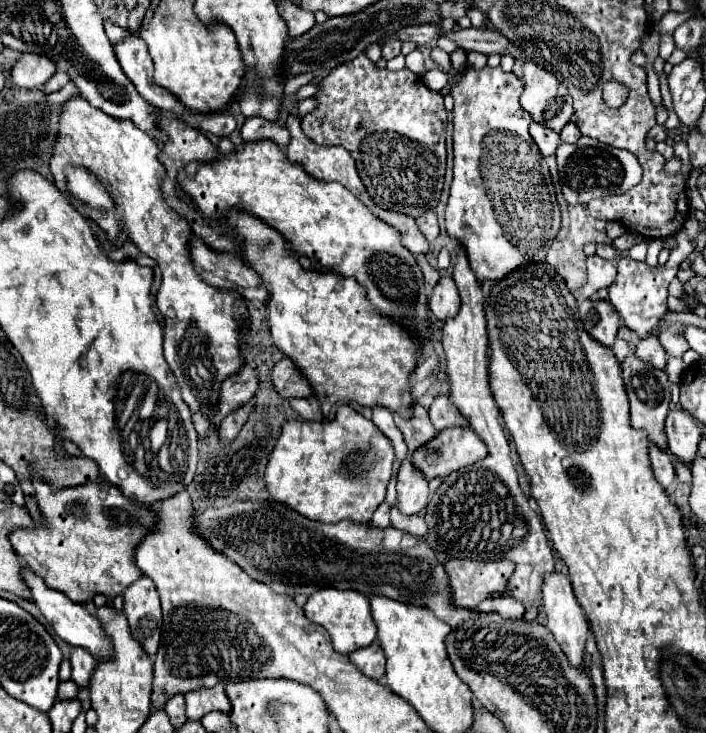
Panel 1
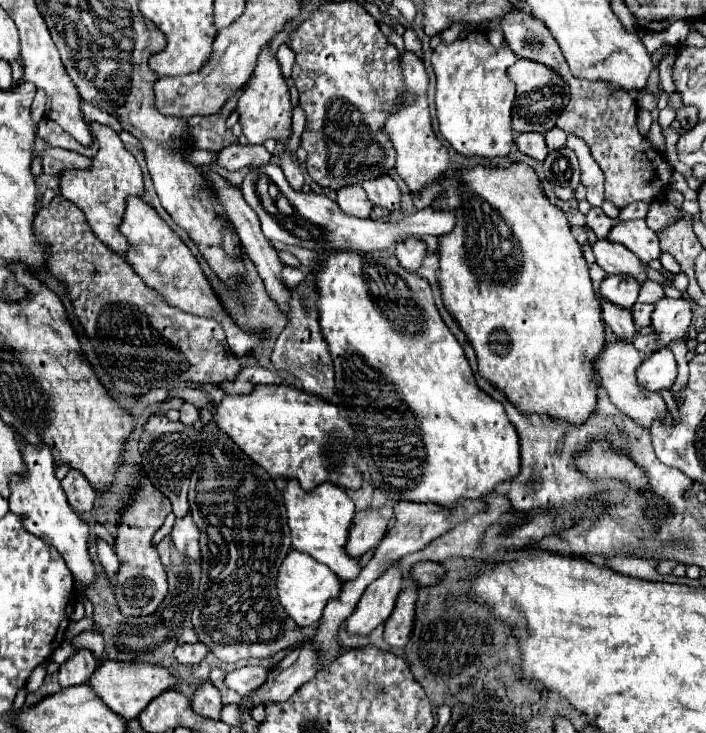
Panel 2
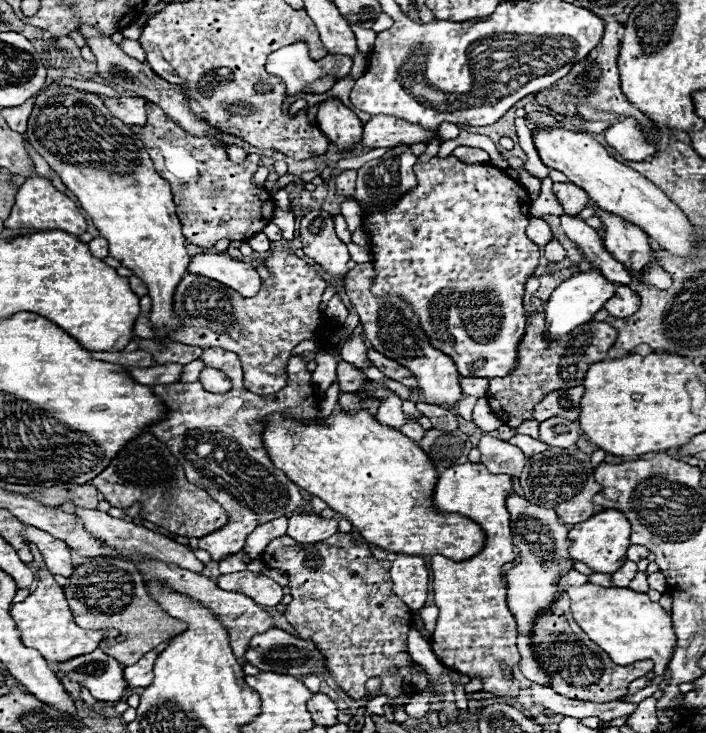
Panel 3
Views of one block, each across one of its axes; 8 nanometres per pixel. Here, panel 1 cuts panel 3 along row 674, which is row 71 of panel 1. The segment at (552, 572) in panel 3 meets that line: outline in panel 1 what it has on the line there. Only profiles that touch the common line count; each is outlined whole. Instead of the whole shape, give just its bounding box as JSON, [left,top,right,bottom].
[520,62,572,132]

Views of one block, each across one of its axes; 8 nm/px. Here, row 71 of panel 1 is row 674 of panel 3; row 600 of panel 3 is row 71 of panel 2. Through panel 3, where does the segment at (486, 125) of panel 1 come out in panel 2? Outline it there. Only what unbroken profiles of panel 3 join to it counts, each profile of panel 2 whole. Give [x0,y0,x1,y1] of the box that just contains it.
[432,32,516,158]

